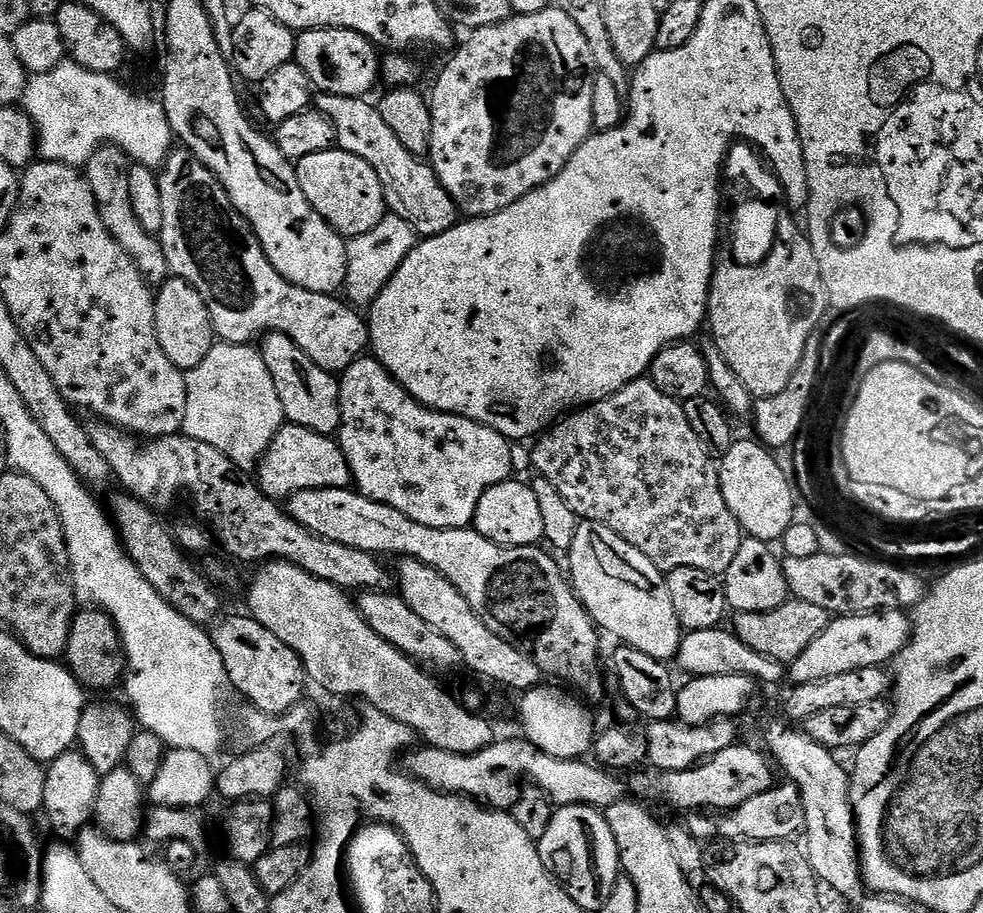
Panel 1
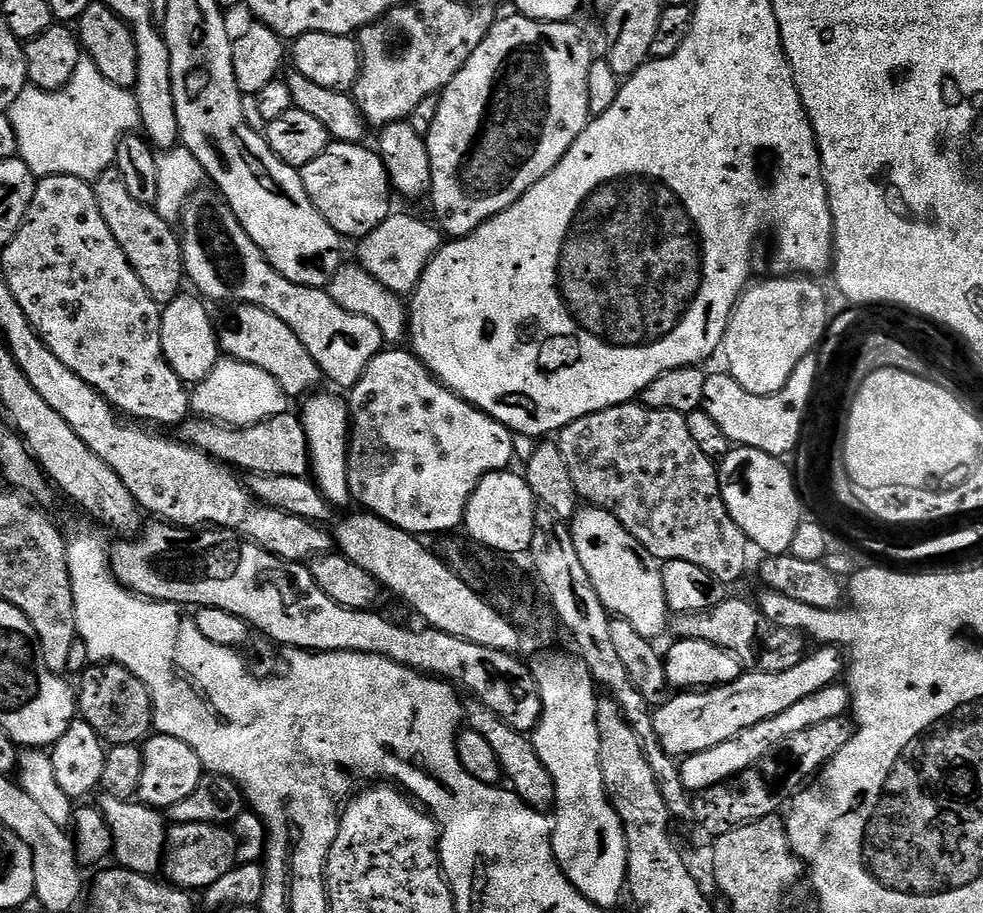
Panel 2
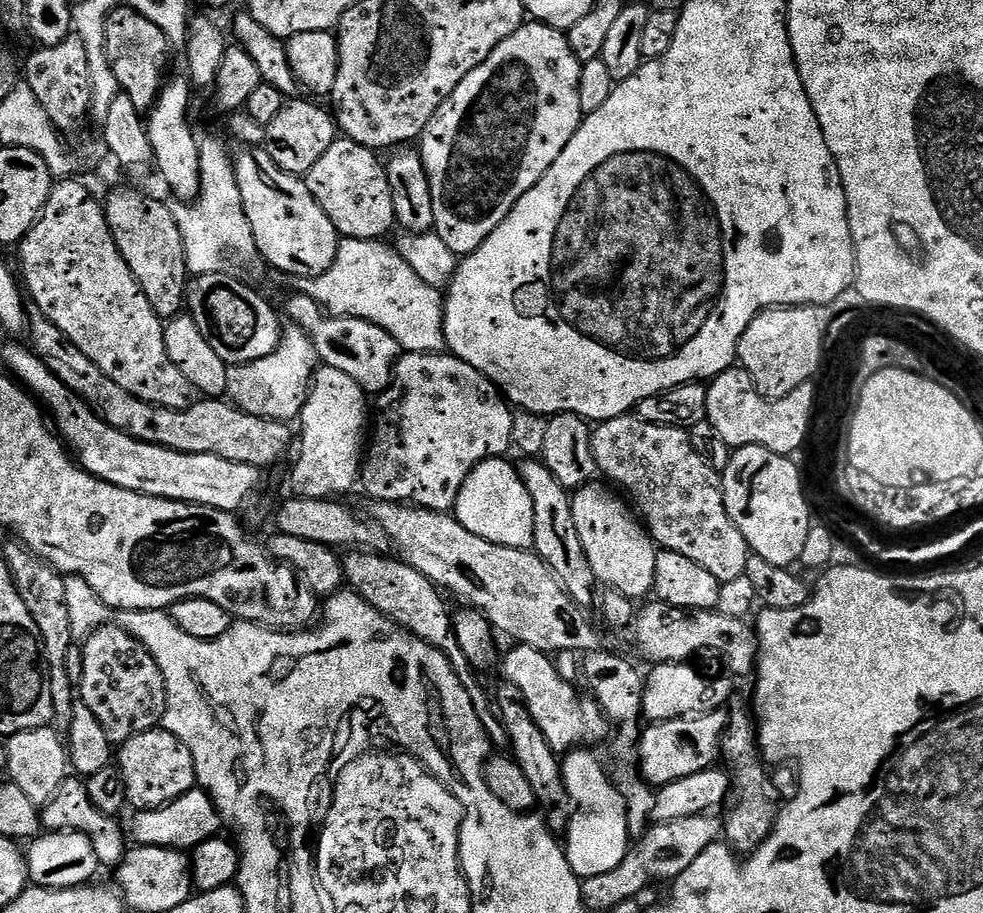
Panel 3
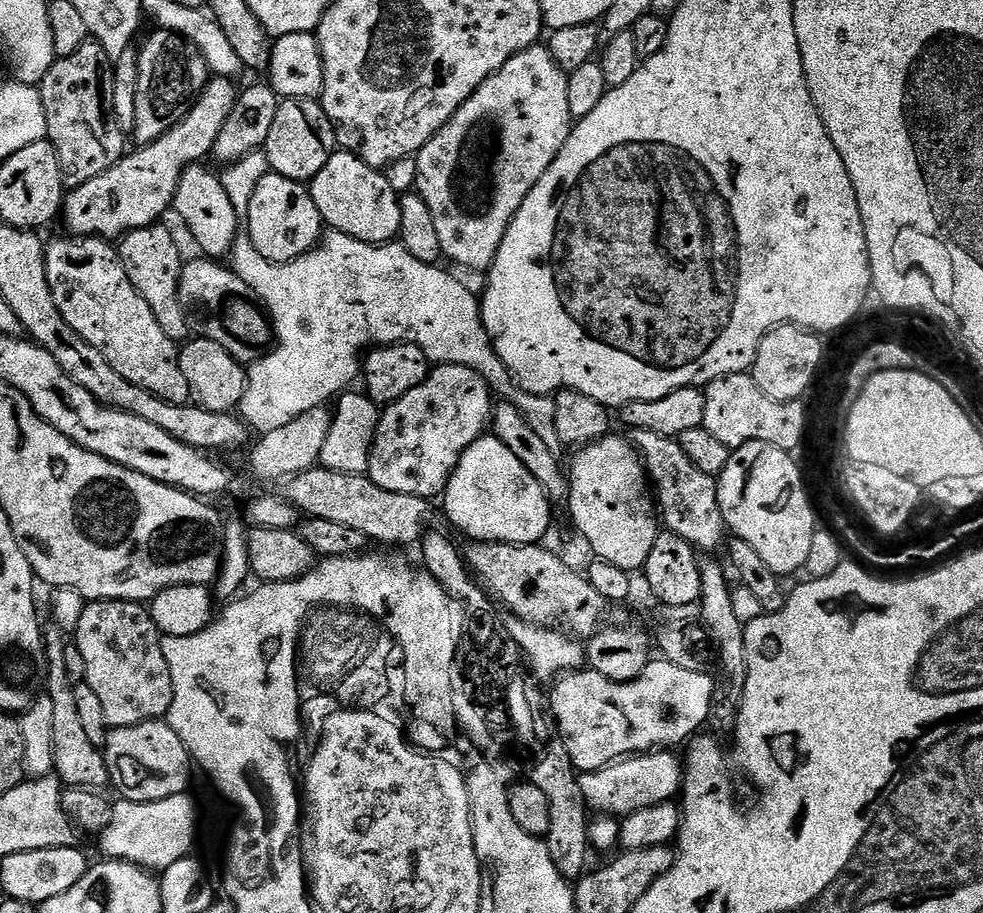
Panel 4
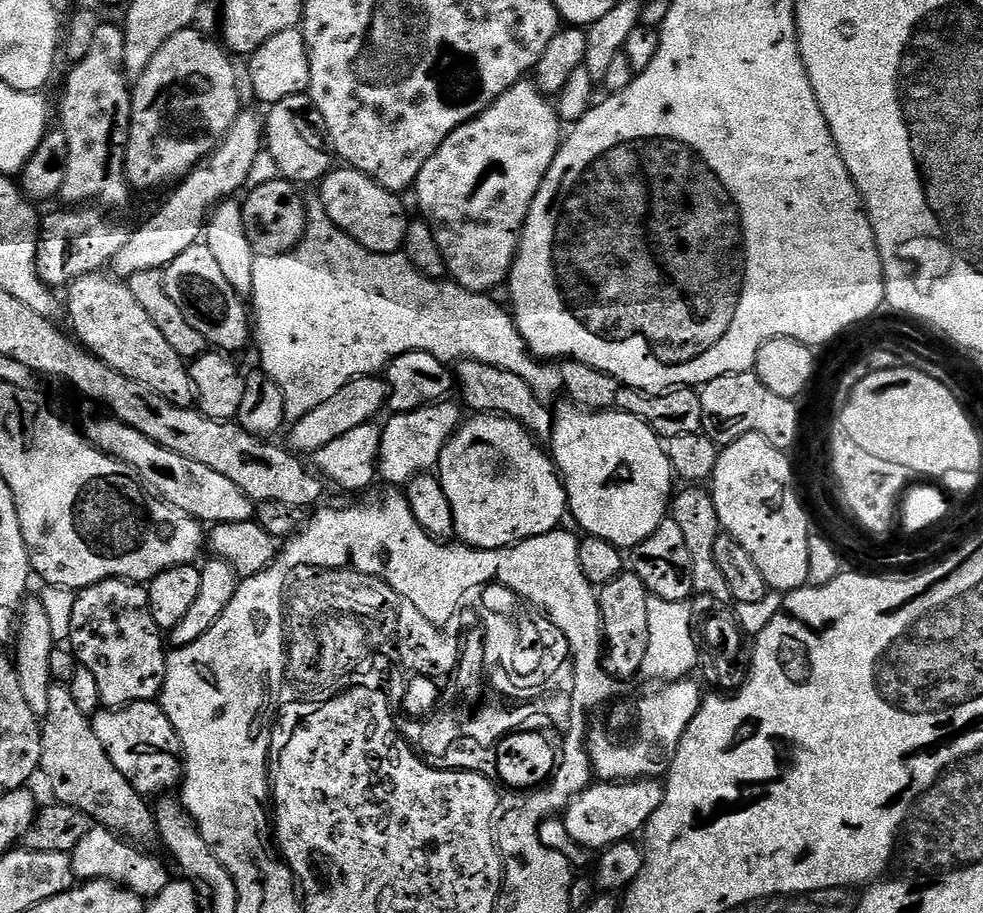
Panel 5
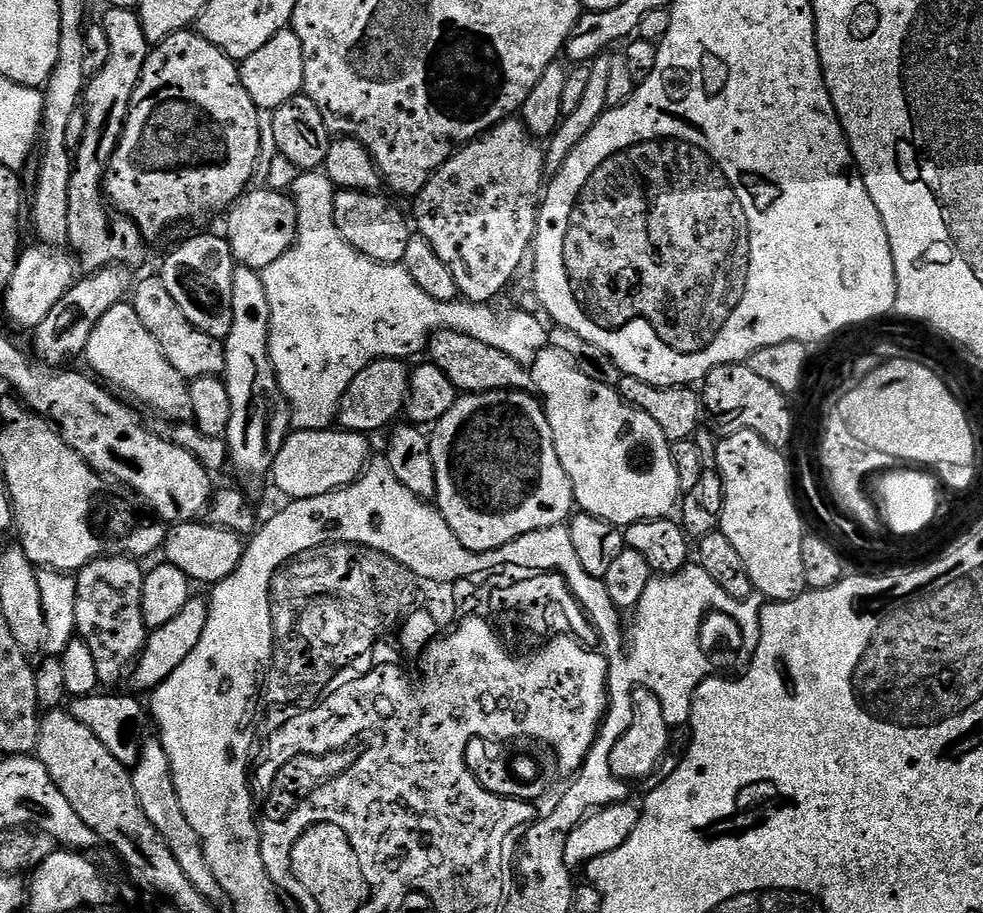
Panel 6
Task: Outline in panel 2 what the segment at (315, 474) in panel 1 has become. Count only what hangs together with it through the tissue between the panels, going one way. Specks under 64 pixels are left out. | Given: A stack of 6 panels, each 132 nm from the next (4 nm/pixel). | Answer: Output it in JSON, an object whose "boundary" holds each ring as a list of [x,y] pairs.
{"boundary":[[[286,411],[280,416],[269,416],[261,424],[251,424],[248,428],[234,428],[214,420],[189,418],[179,425],[178,436],[183,443],[202,450],[207,456],[241,473],[248,472],[257,476],[308,476],[310,461],[304,422],[299,415],[292,415],[291,411]]]}

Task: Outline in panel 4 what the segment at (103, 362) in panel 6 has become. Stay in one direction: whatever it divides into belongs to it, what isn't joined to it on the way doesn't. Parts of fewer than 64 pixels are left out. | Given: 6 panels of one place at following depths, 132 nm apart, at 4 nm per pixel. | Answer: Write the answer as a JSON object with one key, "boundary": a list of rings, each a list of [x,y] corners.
{"boundary":[[[63,235],[57,240],[49,239],[44,249],[50,290],[62,318],[66,318],[68,325],[82,334],[126,382],[134,382],[134,386],[142,386],[142,390],[150,390],[150,394],[171,404],[189,403],[192,395],[182,375],[177,341],[162,331],[142,294],[138,294],[130,278],[126,278],[119,251],[99,236]]]}

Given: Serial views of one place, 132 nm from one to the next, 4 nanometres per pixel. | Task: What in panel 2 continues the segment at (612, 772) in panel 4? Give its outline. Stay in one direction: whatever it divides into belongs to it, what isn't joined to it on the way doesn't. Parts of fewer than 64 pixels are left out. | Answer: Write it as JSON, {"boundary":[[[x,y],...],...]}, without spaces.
{"boundary":[[[820,646],[815,650],[817,652],[809,651],[805,654],[798,666],[790,666],[790,670],[778,670],[778,674],[744,672],[729,684],[718,684],[703,690],[684,690],[672,694],[676,695],[672,697],[669,695],[659,705],[661,708],[657,707],[652,714],[654,734],[658,734],[662,750],[666,750],[666,754],[673,758],[710,750],[710,746],[718,746],[734,738],[734,734],[742,734],[742,730],[750,730],[750,726],[758,726],[758,722],[766,722],[766,718],[782,714],[782,710],[802,702],[802,698],[818,694],[818,690],[837,683],[846,668],[841,649]]]}

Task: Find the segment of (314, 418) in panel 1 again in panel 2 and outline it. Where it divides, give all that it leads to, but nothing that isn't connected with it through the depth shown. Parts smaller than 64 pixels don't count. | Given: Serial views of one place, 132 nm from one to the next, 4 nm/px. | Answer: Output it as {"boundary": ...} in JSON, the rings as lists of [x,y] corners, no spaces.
{"boundary":[[[238,304],[231,311],[218,324],[221,353],[225,357],[233,356],[234,359],[241,360],[241,365],[253,364],[266,370],[266,374],[270,374],[278,382],[278,386],[282,386],[285,396],[307,397],[317,387],[315,384],[322,380],[322,373],[314,358],[310,358],[310,350],[306,350],[306,346],[298,342],[298,334],[294,334],[294,330],[290,330],[290,326],[282,322],[282,318],[253,304]]]}

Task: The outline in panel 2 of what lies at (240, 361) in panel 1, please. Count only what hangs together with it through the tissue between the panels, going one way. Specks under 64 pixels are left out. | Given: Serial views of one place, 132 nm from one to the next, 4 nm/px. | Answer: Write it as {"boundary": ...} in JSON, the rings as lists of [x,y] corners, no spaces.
{"boundary":[[[223,363],[216,364],[207,378],[191,389],[190,408],[197,417],[230,424],[234,428],[248,428],[251,424],[261,424],[269,416],[280,416],[289,411],[289,397],[266,370],[253,364],[240,370],[244,372],[224,372],[224,367]]]}

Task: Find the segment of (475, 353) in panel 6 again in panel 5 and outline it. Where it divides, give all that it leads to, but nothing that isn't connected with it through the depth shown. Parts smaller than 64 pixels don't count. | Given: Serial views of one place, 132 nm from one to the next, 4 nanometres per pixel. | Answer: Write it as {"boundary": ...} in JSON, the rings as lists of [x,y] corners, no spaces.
{"boundary":[[[461,360],[458,367],[458,392],[460,388],[461,394],[464,395],[463,403],[468,403],[473,408],[473,413],[508,416],[517,420],[537,441],[551,441],[553,409],[538,402],[538,398],[534,398],[534,390],[530,390],[530,386],[526,386],[526,382],[518,378],[518,374],[510,374],[510,370],[486,366],[473,360]]]}

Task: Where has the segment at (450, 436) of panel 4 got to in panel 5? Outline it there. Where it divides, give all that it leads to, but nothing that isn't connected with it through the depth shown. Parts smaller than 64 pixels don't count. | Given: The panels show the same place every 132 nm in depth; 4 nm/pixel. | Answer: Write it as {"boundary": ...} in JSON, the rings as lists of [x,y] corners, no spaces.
{"boundary":[[[448,403],[428,404],[418,410],[389,415],[388,425],[385,423],[380,433],[378,476],[381,481],[385,480],[388,486],[406,486],[415,476],[431,473],[439,465],[448,439],[462,423],[461,405]]]}

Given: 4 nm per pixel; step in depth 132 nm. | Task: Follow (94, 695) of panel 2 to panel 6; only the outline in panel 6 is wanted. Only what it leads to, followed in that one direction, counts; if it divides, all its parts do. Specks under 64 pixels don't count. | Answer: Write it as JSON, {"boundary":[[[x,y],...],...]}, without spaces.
{"boundary":[[[110,556],[93,560],[75,573],[76,636],[94,658],[97,678],[101,685],[116,684],[120,675],[136,663],[136,657],[148,641],[149,629],[142,618],[142,586],[145,569],[127,556]]]}

